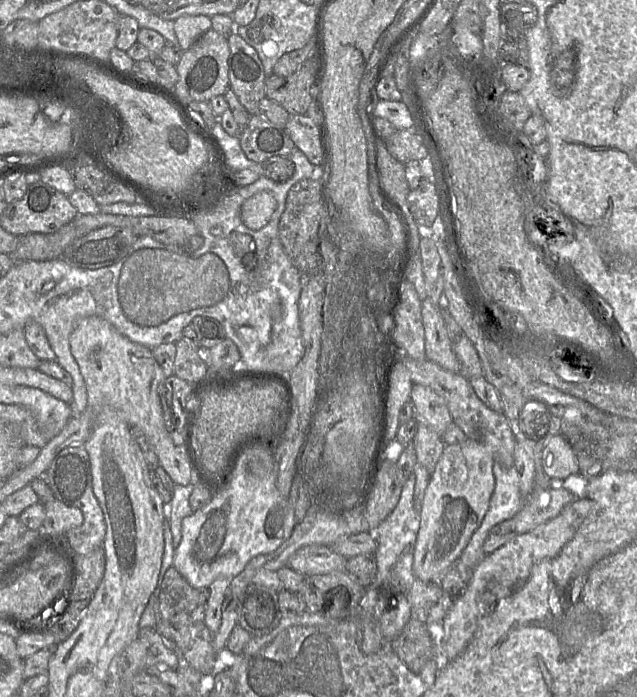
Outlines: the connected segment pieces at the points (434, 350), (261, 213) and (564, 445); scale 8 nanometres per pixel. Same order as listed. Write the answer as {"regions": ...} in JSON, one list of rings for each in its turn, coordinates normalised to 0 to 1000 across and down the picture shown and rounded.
{"regions":[[[[667,426],[661,436],[670,515],[699,531],[722,535],[722,521],[710,501],[694,440],[672,426]]],[[[407,274],[386,286],[377,297],[377,313],[394,330],[413,327],[427,311],[433,298],[433,287],[419,274]]],[[[881,623],[863,628],[852,644],[849,664],[856,679],[867,687],[885,689],[898,680],[909,679],[903,650]]]]}

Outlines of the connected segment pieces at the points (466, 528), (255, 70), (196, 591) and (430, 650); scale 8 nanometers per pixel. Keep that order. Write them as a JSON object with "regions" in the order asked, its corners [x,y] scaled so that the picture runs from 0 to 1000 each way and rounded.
{"regions":[[[[733,628],[721,637],[699,638],[681,677],[675,681],[661,730],[661,746],[650,788],[648,821],[664,835],[691,835],[695,824],[719,802],[746,760],[754,755],[777,700],[774,648],[758,637]]],[[[361,49],[356,57],[361,69],[361,79],[358,82],[359,126],[366,129],[375,146],[391,165],[400,165],[407,145],[418,139],[418,109],[413,92],[402,70],[391,65],[378,52],[374,49]]],[[[268,811],[257,824],[251,845],[251,887],[272,898],[279,894],[320,891],[322,867],[327,858],[327,842],[301,842]]],[[[645,885],[630,908],[612,920],[615,933],[650,966],[681,947],[681,925],[666,891]]]]}

